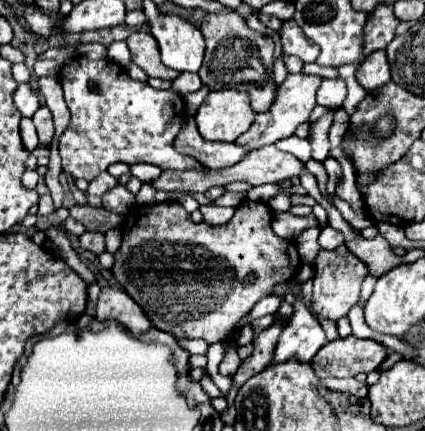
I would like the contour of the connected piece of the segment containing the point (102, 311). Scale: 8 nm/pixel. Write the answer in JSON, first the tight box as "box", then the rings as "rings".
{"box":[96,287,152,337],"rings":[[[112,287],[102,289],[100,299],[98,299],[96,319],[100,323],[118,321],[136,337],[142,337],[152,327],[144,311],[122,289],[112,289]]]}

